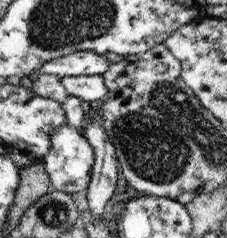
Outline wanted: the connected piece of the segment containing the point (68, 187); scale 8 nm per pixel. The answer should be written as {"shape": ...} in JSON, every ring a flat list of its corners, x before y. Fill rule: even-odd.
{"shape":[[60,127,52,134,49,155,43,160,52,189,68,194,84,192,89,187,94,165,92,145,74,127]]}

